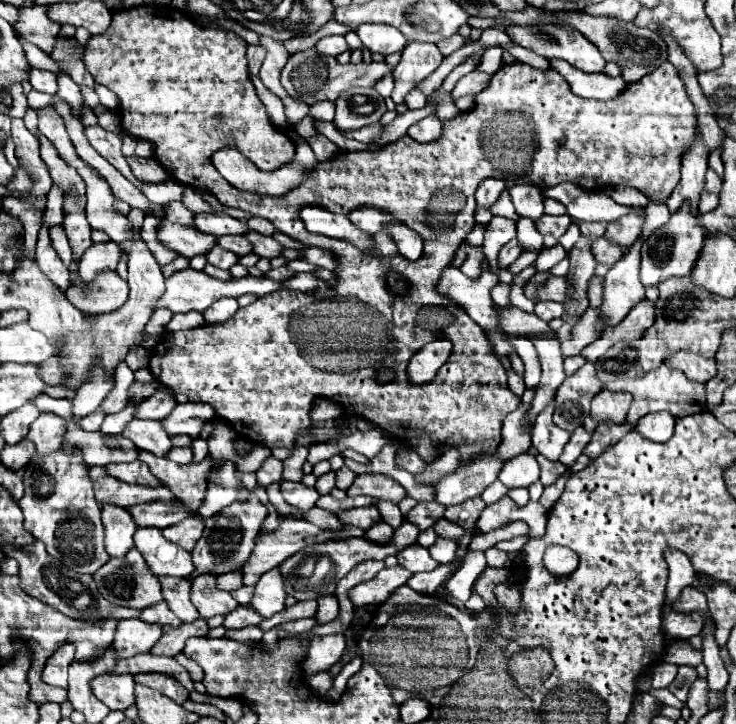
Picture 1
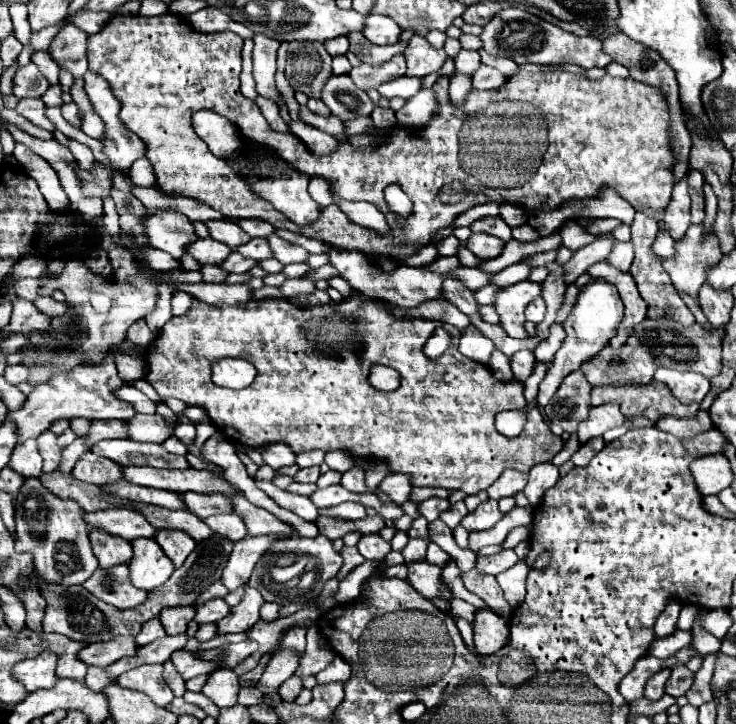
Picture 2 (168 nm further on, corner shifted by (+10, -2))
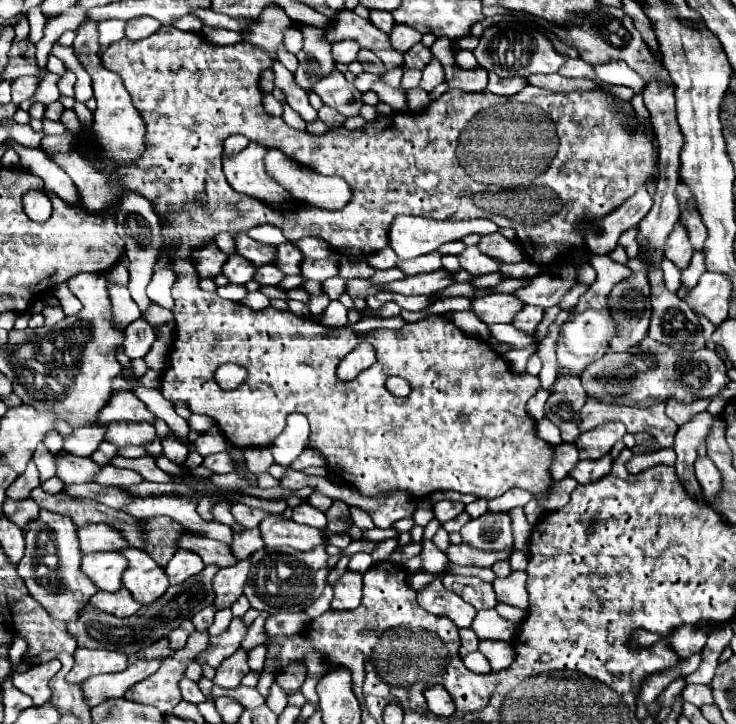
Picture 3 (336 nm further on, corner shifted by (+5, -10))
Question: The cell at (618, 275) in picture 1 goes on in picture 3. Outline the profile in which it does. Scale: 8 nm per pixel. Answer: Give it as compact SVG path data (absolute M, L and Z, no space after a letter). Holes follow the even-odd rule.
M595 255L589 260L589 263L595 268L597 279L589 286L587 294L583 294L579 298L579 304L573 308L569 320L563 324L561 336L559 336L559 344L561 346L557 346L559 366L565 368L565 370L569 370L575 376L579 376L589 364L601 360L611 350L609 342L617 334L617 326L615 326L613 316L611 316L611 310L607 306L607 298L609 298L609 292L613 290L613 286L617 282L629 278L629 274L633 272L625 264L619 264L619 262L611 260L608 255Z

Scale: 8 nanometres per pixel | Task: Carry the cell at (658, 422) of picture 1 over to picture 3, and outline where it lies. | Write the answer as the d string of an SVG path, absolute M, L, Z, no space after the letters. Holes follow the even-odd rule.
M705 410L701 414L695 414L689 422L685 422L685 426L679 426L679 430L675 434L673 448L677 452L677 462L675 462L677 476L681 478L683 486L687 490L691 490L691 496L695 496L695 498L703 498L703 496L699 492L701 488L693 474L693 462L697 458L697 448L701 444L705 444L713 422L715 422L715 416Z

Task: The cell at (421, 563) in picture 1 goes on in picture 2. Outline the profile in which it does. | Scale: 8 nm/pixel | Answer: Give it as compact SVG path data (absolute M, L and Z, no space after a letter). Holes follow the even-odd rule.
M410 562L408 564L408 582L414 586L416 592L420 592L426 600L440 598L446 604L454 598L448 586L442 582L442 568L432 566L428 562Z

